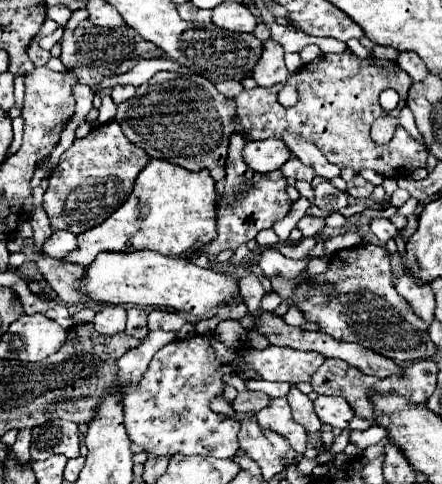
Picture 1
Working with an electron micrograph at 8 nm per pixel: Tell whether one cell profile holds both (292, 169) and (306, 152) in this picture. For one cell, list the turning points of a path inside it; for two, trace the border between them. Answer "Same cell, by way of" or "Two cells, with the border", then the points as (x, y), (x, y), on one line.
Two cells, with the border (293, 156), (297, 157), (311, 170), (314, 170), (315, 176)

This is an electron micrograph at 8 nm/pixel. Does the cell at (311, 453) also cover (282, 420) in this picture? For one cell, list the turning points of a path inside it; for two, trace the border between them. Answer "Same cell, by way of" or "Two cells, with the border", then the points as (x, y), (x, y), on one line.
Two cells, with the border (286, 398), (288, 400), (288, 403), (290, 404), (293, 418), (306, 430), (307, 445), (306, 450), (303, 452), (302, 455)

